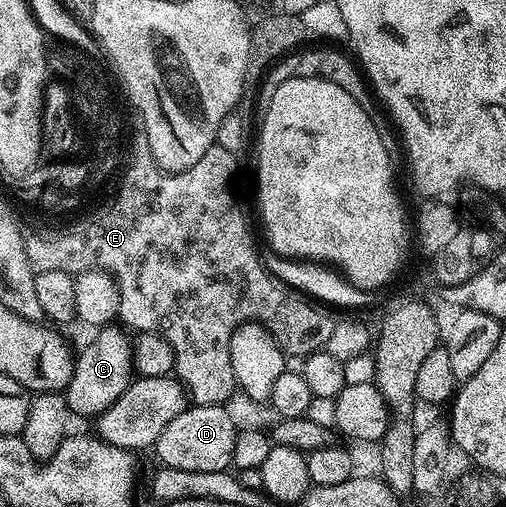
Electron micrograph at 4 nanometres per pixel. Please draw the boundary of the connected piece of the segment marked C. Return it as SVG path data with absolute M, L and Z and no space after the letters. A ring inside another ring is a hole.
M109 325L97 330L93 334L96 336L93 337L92 344L81 355L79 353L75 356L72 365L72 376L66 390L63 392L63 397L68 402L68 410L73 416L89 415L89 417L95 417L101 415L103 411L110 409L110 405L114 405L114 401L118 401L118 397L122 397L122 393L128 388L128 384L132 382L134 378L132 370L132 346L129 336L126 337L123 333L125 334L116 325Z

